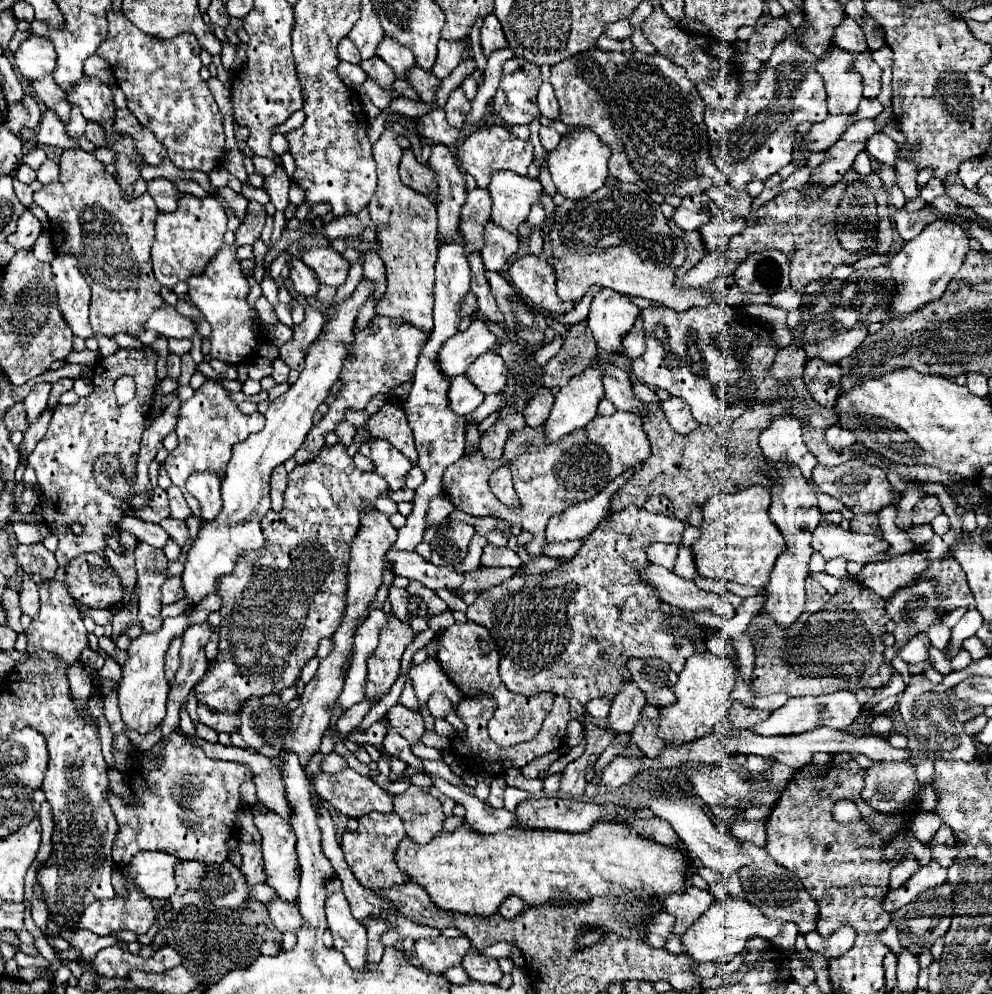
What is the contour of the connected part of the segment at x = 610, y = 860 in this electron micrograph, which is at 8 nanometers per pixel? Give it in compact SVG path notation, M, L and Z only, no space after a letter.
M599 822L595 824L595 828L591 828L591 832L585 832L585 834L567 834L567 832L559 832L559 830L503 830L503 832L497 832L497 834L491 834L491 836L483 836L481 832L471 832L471 828L457 828L455 832L439 832L429 844L417 844L413 842L411 838L405 838L397 852L395 852L395 862L399 864L399 868L403 868L403 872L407 872L407 880L409 882L415 882L419 884L425 892L429 892L431 896L431 902L437 906L437 908L443 908L445 912L463 912L463 914L473 914L473 916L491 916L497 912L499 904L511 896L511 894L517 894L525 900L525 904L529 906L541 906L545 902L551 902L551 900L573 900L573 902L581 902L581 900L587 900L587 898L595 898L595 896L621 896L623 892L627 890L633 890L639 898L645 896L667 896L671 892L683 892L687 880L683 878L685 876L685 856L683 852L677 852L677 848L671 848L671 846L663 846L663 844L657 844L657 842L651 842L651 840L645 840L643 836L637 836L635 832L629 832L621 822Z

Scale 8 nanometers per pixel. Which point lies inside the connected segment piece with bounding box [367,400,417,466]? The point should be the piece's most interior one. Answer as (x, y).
(390, 422)

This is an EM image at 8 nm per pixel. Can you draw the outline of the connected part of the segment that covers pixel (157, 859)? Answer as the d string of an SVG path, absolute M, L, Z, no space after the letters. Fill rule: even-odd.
M137 852L127 864L127 872L149 898L165 900L177 888L175 868L179 864L179 858L167 852Z

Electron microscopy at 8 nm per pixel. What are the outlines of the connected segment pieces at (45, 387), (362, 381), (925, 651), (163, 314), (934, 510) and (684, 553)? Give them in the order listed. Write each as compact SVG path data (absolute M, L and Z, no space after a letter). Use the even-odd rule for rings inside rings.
M39 382L33 386L33 390L29 392L29 396L25 398L25 410L27 410L27 418L29 418L29 424L47 408L47 400L49 400L49 390L51 390L51 384L49 382Z
M375 316L365 330L355 330L355 346L351 348L351 354L347 356L341 372L343 386L339 390L339 396L329 404L329 412L323 416L321 424L313 426L311 432L307 434L307 440L301 444L301 448L295 452L295 462L297 464L307 464L311 462L321 448L325 446L323 436L327 432L333 432L339 422L343 422L343 412L345 408L365 408L369 398L375 394L389 394L395 386L407 382L415 374L415 362L417 356L427 342L427 334L417 330L415 326L399 320L399 318L385 318L385 316Z
M917 634L901 648L899 656L909 664L923 662L929 658L929 648L931 648L931 640L927 638L927 634Z
M163 304L153 312L153 316L145 324L147 330L155 330L165 338L187 338L191 340L195 334L195 324L181 316L173 306Z
M929 496L925 500L921 500L917 506L915 506L917 513L913 511L913 524L925 524L930 523L939 512L943 511L943 508L936 496Z
M679 544L679 556L677 556L677 562L675 562L675 568L673 572L685 580L693 580L695 574L697 574L697 566L695 566L695 556L693 556L693 550L691 546L685 546L685 544Z

